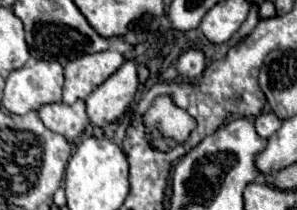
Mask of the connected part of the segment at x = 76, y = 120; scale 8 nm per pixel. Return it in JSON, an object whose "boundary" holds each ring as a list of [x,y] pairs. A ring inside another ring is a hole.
{"boundary":[[[76,101],[74,105],[66,105],[66,103],[42,105],[38,109],[38,115],[50,131],[60,133],[66,139],[76,139],[78,135],[82,135],[82,131],[90,123],[84,101]]]}

